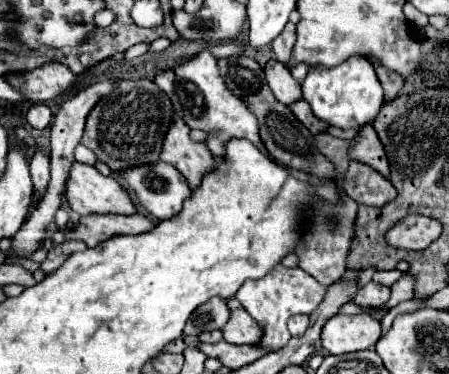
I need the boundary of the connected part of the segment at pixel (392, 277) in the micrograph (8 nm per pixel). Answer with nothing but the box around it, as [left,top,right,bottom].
[372,270,402,286]

